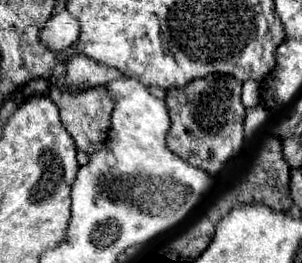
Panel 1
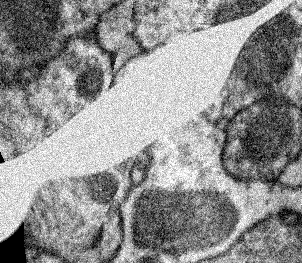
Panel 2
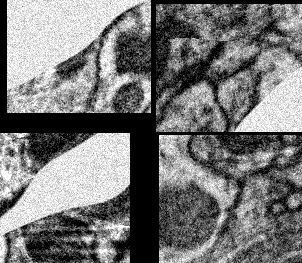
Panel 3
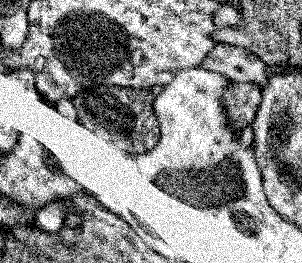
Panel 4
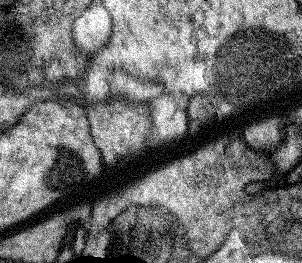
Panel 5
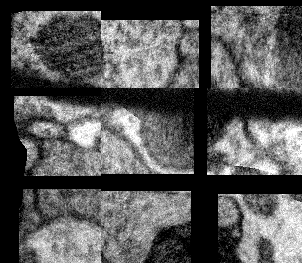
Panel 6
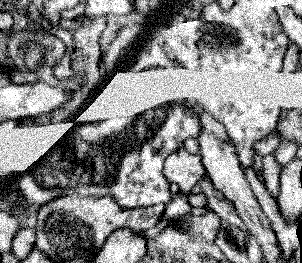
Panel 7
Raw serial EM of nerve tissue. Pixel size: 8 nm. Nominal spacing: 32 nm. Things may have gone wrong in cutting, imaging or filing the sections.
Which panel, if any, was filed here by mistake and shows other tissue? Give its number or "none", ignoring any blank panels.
7

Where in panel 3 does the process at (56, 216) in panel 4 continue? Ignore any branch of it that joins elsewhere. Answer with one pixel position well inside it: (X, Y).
(294, 201)

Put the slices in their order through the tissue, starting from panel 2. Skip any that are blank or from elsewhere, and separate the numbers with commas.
2, 6, 4, 3, 1, 5

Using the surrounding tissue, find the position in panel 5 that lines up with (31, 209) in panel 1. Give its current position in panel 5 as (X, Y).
(44, 196)

